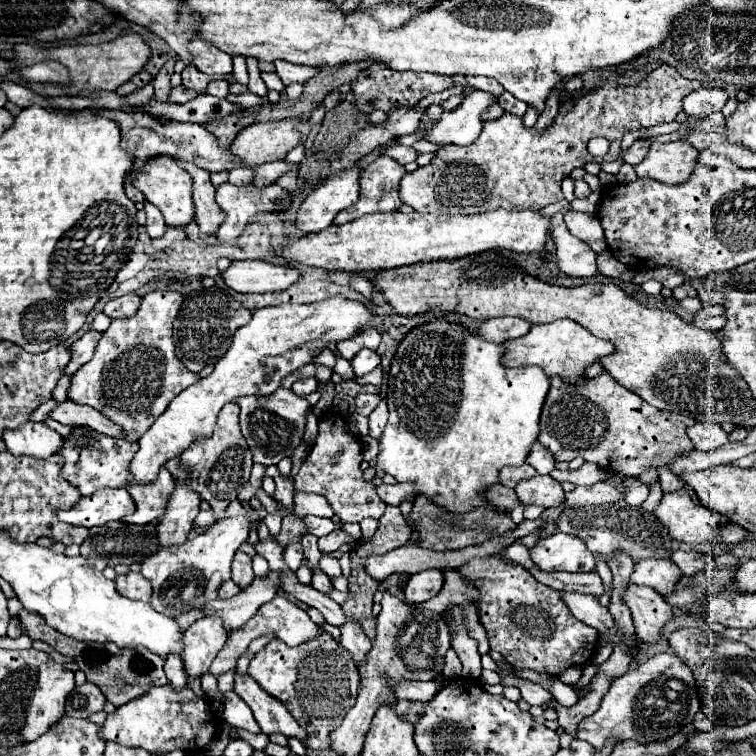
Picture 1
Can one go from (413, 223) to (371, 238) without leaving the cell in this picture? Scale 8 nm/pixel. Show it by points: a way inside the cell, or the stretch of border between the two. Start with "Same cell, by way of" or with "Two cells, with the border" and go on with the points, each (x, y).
Same cell, by way of (395, 237)

